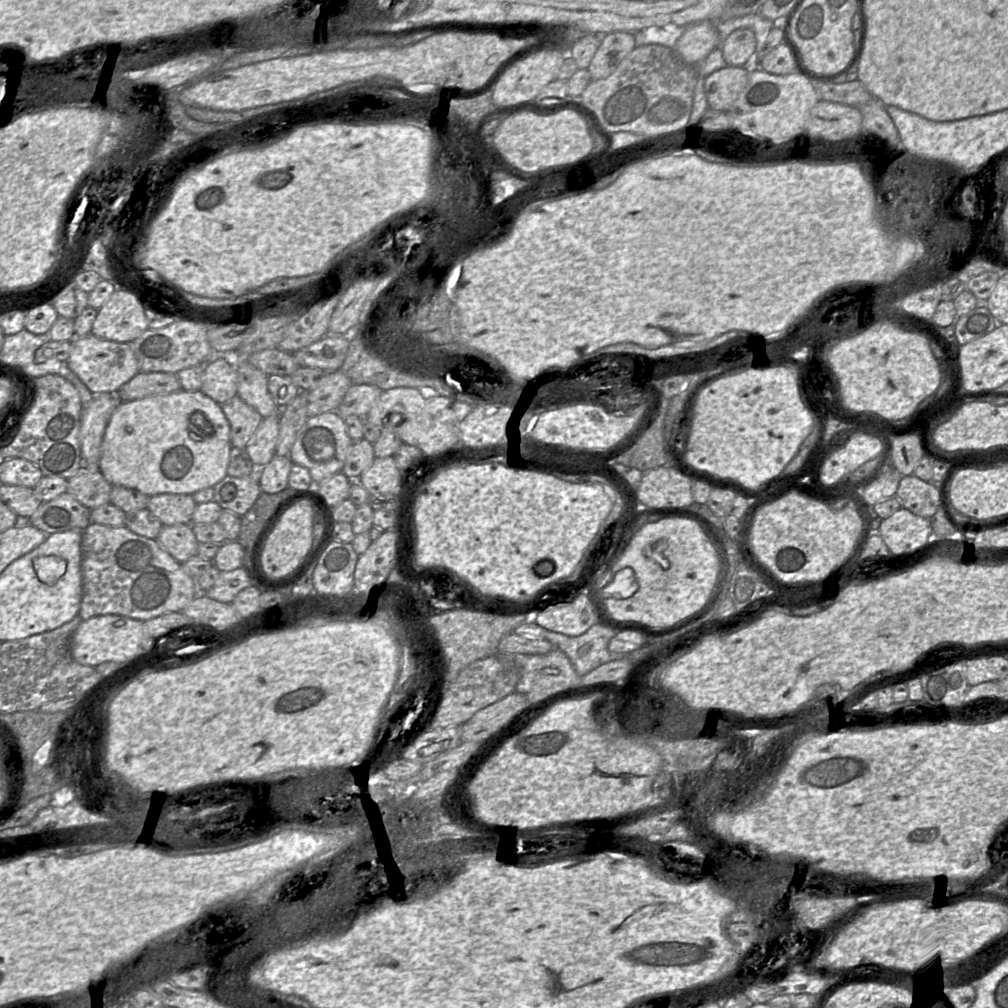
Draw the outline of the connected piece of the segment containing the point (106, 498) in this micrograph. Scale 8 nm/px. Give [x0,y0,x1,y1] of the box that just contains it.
[67,466,112,509]

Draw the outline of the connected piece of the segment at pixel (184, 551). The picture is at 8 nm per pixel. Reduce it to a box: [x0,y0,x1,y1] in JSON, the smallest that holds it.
[157,524,198,563]

